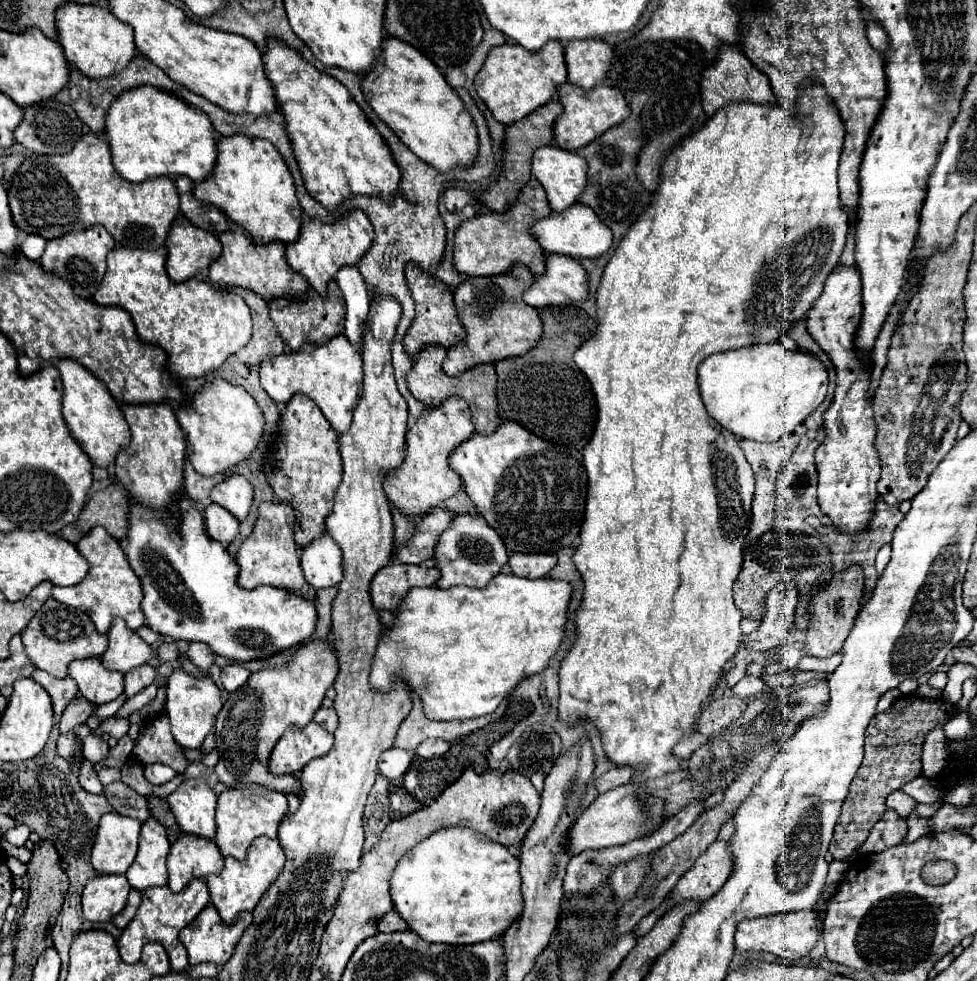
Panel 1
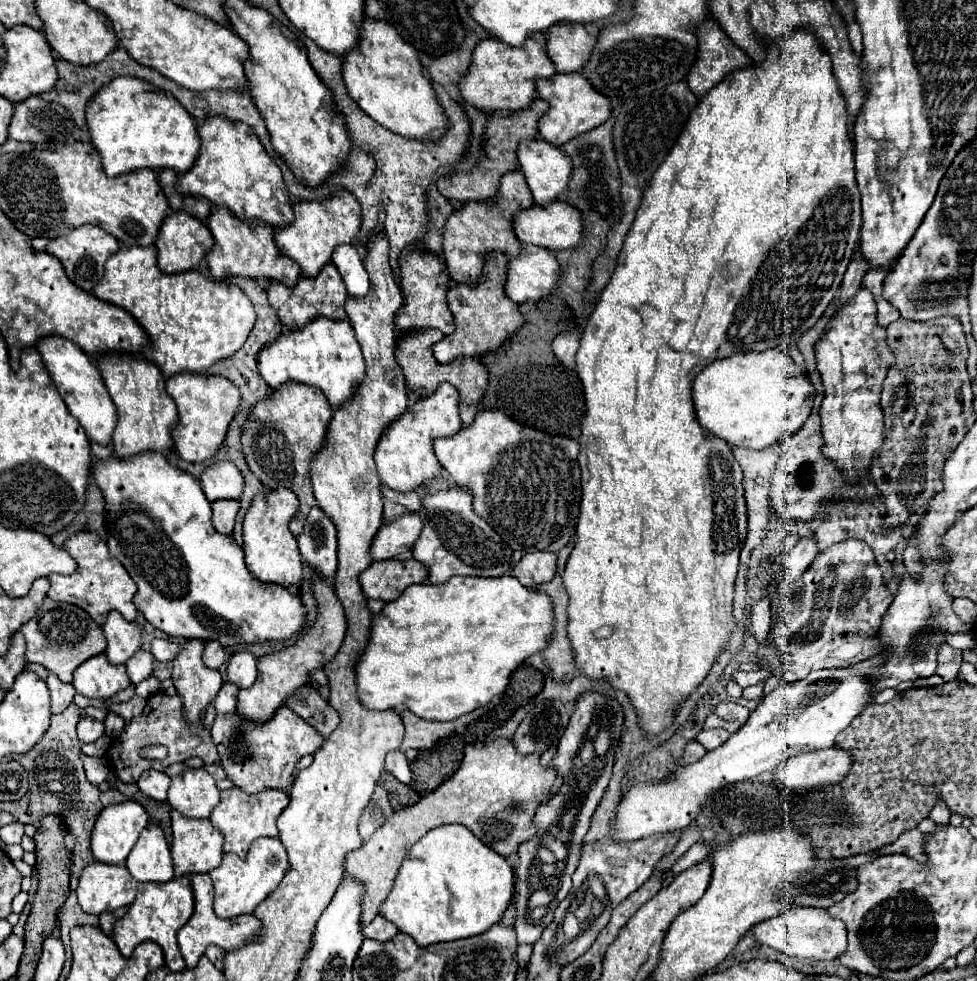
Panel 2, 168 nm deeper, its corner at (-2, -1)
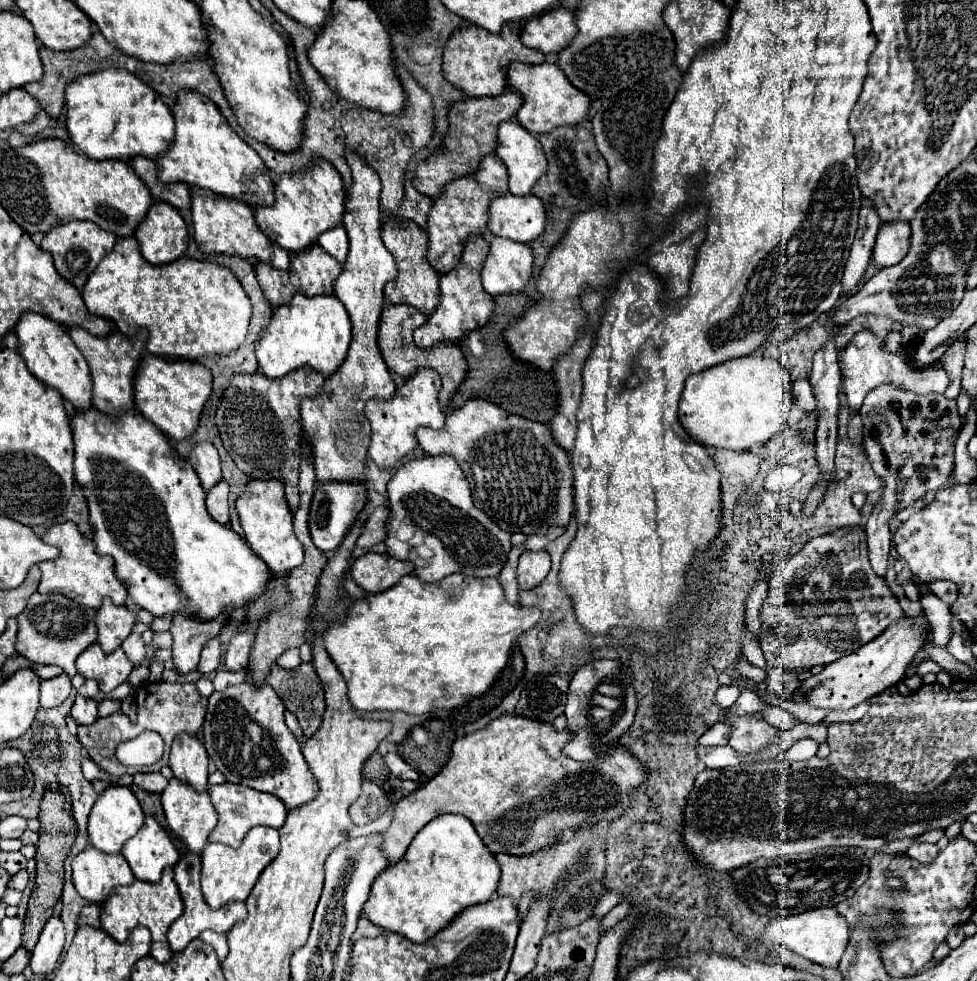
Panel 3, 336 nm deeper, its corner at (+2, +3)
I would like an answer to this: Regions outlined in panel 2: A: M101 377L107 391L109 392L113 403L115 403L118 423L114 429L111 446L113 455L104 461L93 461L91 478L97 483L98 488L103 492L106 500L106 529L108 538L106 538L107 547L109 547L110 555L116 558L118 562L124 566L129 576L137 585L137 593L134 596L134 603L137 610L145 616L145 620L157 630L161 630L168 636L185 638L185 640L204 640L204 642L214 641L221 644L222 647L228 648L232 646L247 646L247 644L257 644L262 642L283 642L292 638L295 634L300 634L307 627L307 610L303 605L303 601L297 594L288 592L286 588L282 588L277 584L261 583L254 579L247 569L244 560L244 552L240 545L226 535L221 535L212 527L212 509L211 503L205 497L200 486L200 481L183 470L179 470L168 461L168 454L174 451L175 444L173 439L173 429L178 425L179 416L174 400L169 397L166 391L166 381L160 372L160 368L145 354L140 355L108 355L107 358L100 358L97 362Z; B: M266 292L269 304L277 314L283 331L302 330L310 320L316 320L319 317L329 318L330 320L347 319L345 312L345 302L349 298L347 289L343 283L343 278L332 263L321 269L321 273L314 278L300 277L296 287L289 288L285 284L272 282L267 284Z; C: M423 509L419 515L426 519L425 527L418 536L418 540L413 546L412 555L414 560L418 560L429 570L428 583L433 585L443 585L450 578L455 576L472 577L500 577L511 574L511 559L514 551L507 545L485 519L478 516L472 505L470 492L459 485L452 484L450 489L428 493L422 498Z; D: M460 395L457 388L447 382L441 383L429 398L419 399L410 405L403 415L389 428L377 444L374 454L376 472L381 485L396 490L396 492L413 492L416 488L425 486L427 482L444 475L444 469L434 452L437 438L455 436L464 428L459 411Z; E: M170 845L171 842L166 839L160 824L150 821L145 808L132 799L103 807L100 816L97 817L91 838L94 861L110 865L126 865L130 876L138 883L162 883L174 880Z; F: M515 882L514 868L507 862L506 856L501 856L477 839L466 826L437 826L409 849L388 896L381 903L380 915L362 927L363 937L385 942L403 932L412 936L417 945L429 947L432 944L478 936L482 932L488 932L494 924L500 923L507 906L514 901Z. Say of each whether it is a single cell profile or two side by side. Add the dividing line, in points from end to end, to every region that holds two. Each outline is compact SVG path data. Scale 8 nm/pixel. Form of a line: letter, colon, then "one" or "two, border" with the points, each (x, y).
A: two, border (113, 456), (118, 459), (124, 459), (143, 452), (160, 452), (166, 456)
B: one
C: one
D: one
E: two, border (149, 820), (130, 849), (125, 860), (126, 864)
F: two, border (380, 916), (388, 919), (400, 931)

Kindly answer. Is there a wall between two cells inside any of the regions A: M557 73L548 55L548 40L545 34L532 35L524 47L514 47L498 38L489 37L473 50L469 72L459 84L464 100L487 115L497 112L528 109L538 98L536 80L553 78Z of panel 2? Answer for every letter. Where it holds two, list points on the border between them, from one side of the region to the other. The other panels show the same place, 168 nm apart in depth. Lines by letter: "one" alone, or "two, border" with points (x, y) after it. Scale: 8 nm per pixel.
A: one

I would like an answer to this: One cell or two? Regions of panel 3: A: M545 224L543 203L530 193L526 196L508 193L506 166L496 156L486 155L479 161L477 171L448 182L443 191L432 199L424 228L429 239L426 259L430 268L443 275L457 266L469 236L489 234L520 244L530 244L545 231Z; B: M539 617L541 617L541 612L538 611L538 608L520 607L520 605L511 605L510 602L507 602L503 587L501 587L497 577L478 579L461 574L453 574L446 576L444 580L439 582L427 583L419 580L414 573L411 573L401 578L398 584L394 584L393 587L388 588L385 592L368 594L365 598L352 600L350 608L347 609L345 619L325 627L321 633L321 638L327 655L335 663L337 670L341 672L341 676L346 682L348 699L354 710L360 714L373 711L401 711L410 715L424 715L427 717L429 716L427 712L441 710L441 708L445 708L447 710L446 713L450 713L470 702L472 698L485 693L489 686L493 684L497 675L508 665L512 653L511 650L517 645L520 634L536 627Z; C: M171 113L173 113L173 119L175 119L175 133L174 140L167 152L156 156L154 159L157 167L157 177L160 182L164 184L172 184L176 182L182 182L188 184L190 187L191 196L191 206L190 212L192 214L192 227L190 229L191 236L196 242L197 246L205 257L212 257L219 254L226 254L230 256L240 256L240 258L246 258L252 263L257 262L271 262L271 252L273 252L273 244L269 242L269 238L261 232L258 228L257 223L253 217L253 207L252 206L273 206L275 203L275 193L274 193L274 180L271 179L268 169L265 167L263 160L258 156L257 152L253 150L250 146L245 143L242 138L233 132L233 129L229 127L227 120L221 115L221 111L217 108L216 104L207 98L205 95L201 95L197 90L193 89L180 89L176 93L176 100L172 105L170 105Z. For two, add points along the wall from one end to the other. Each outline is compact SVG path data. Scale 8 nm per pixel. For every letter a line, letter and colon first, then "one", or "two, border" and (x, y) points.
A: two, border (507, 193), (494, 197), (488, 203), (485, 220), (487, 233)
B: one
C: two, border (190, 187), (202, 187), (216, 194), (241, 199), (251, 207)

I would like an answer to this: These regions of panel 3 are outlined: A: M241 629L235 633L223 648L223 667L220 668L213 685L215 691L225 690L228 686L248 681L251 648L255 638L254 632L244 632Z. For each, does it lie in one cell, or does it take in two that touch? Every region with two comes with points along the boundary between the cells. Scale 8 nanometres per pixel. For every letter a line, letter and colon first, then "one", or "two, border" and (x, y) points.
A: two, border (247, 664), (245, 667), (234, 672), (222, 667)

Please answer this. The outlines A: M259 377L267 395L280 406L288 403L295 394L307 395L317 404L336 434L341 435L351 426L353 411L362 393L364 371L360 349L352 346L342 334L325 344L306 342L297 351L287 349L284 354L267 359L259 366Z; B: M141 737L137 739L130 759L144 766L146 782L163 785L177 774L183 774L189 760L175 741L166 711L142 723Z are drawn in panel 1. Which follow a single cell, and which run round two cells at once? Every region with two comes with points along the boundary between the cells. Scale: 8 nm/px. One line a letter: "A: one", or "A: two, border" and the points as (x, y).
A: one
B: two, border (144, 766), (150, 762), (163, 762), (176, 772)

